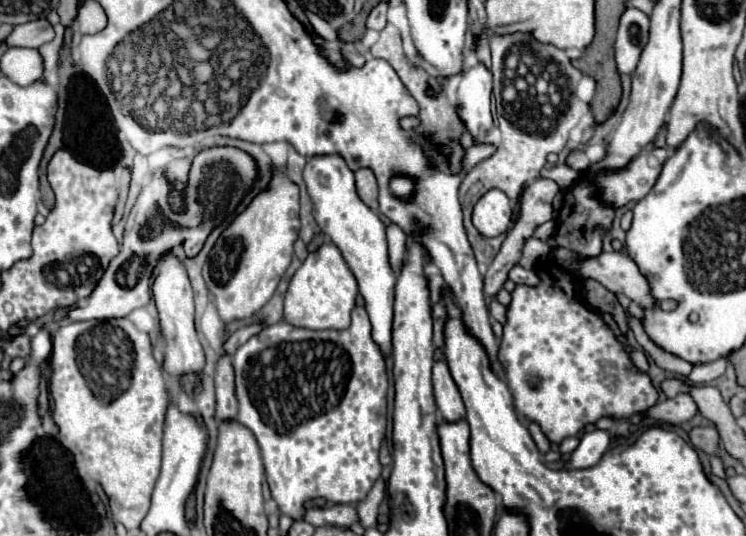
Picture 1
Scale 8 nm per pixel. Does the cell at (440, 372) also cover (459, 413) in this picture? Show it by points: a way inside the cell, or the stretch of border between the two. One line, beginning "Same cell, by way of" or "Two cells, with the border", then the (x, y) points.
Same cell, by way of (442, 394)

